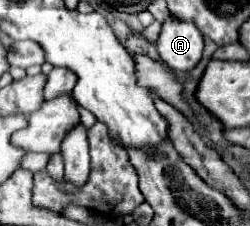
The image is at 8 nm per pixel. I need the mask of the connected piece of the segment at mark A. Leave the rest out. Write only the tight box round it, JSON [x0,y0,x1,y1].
[157,16,203,70]

